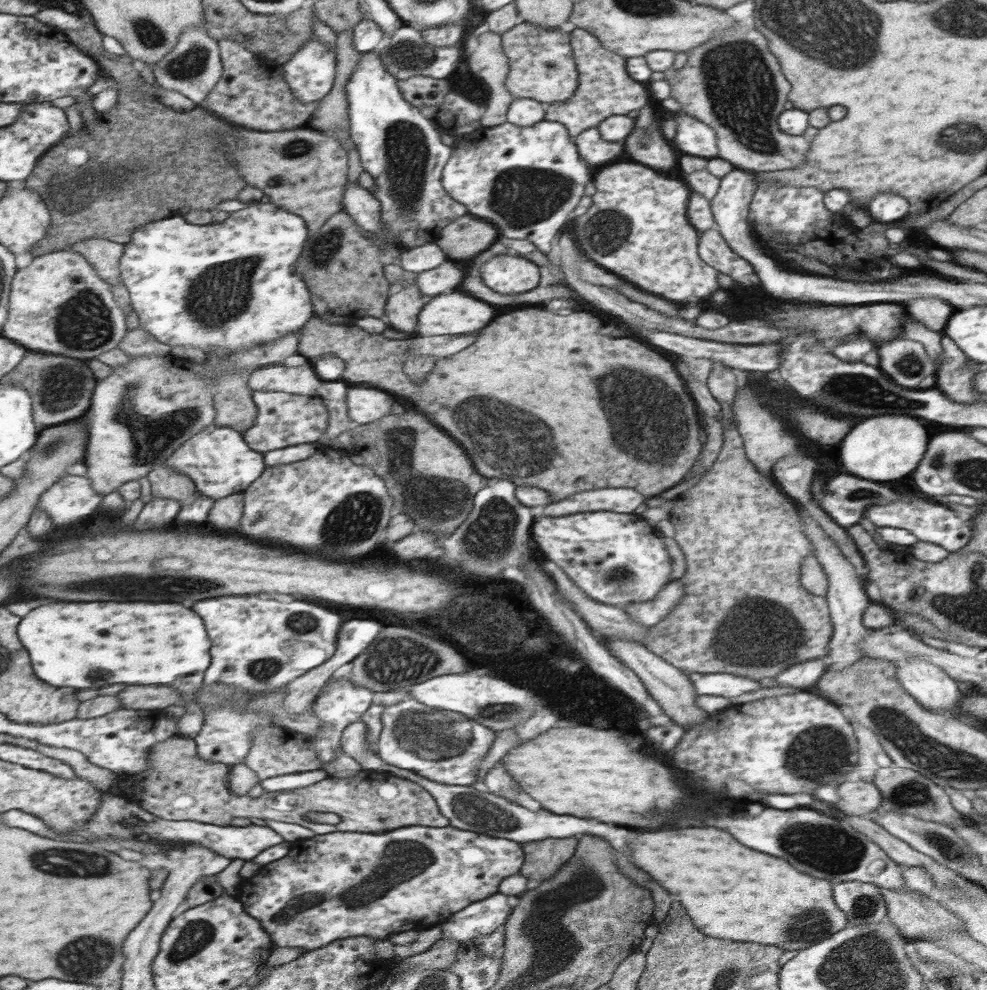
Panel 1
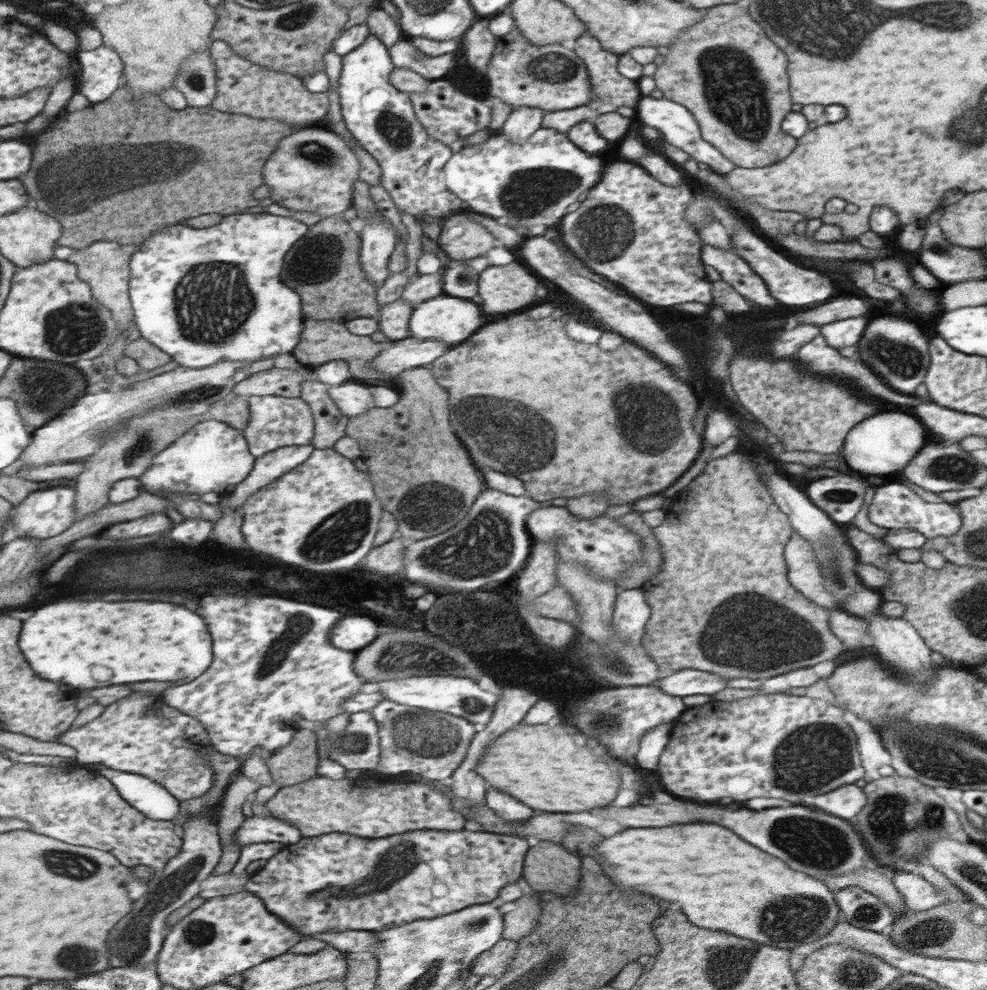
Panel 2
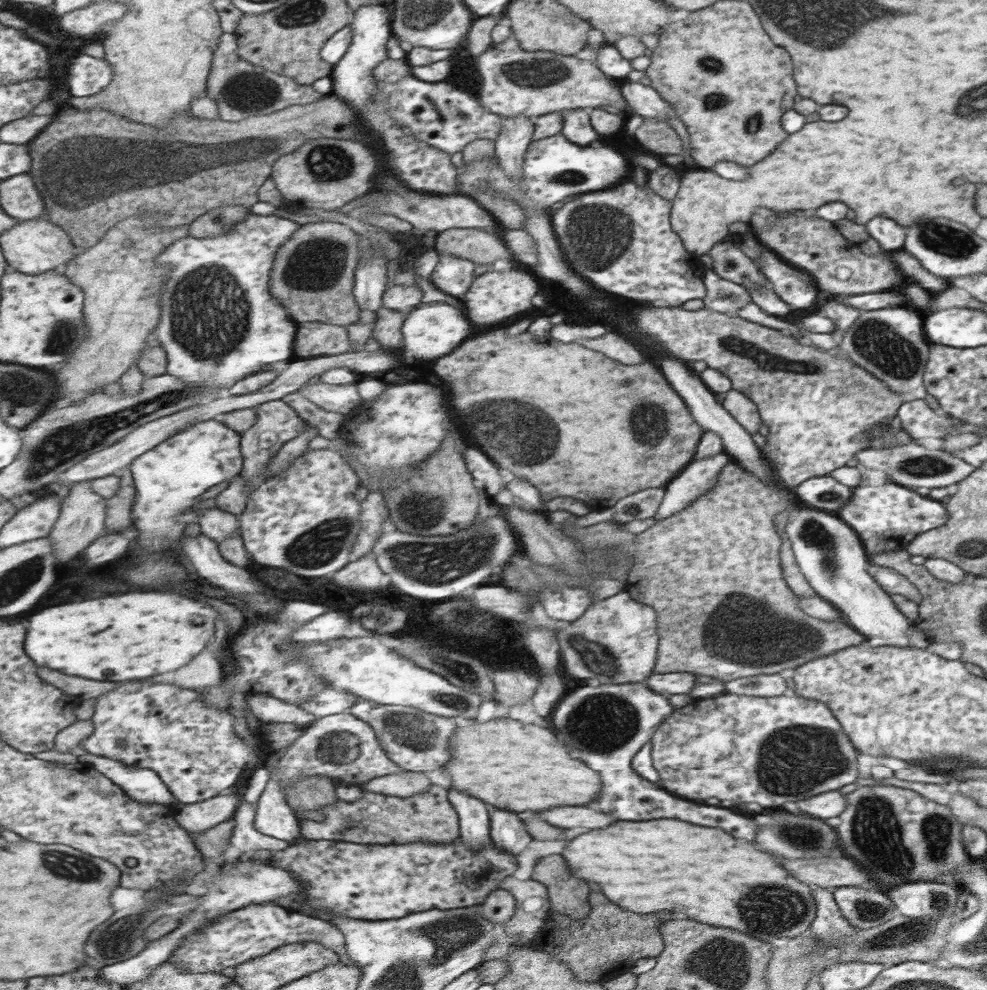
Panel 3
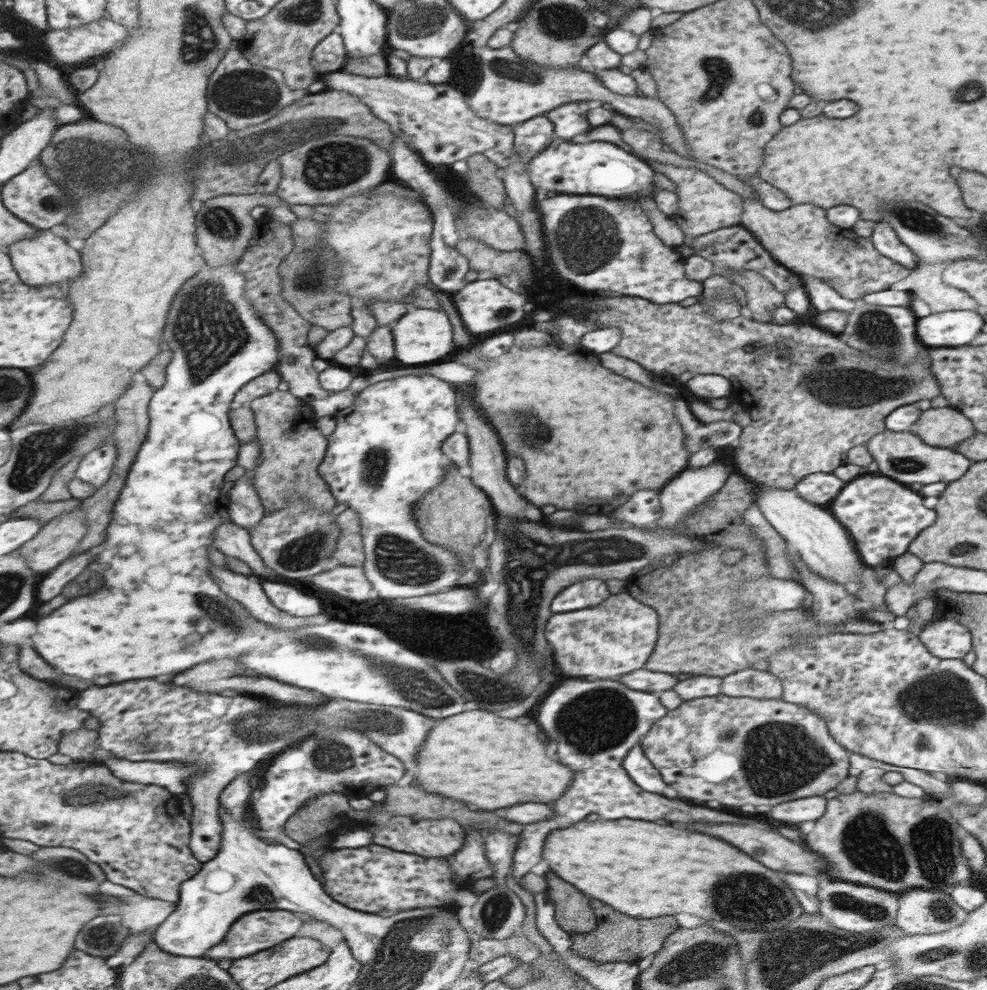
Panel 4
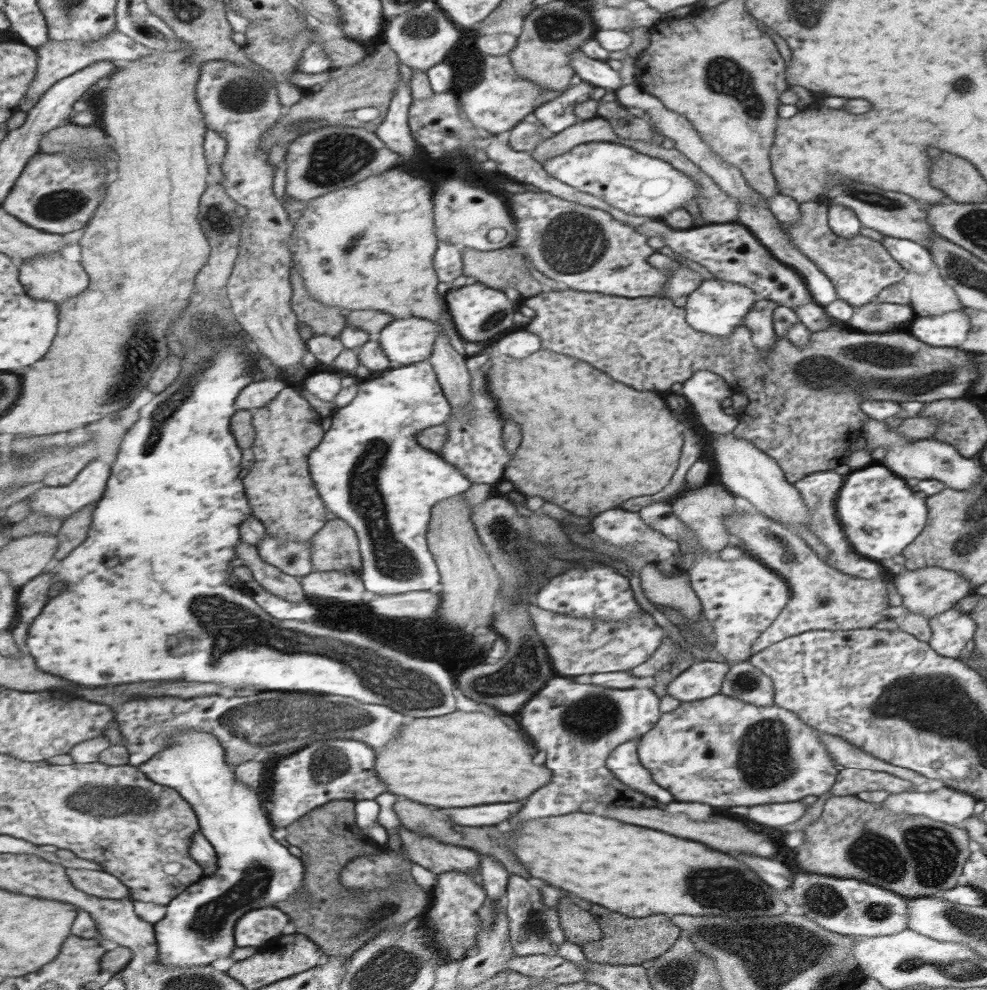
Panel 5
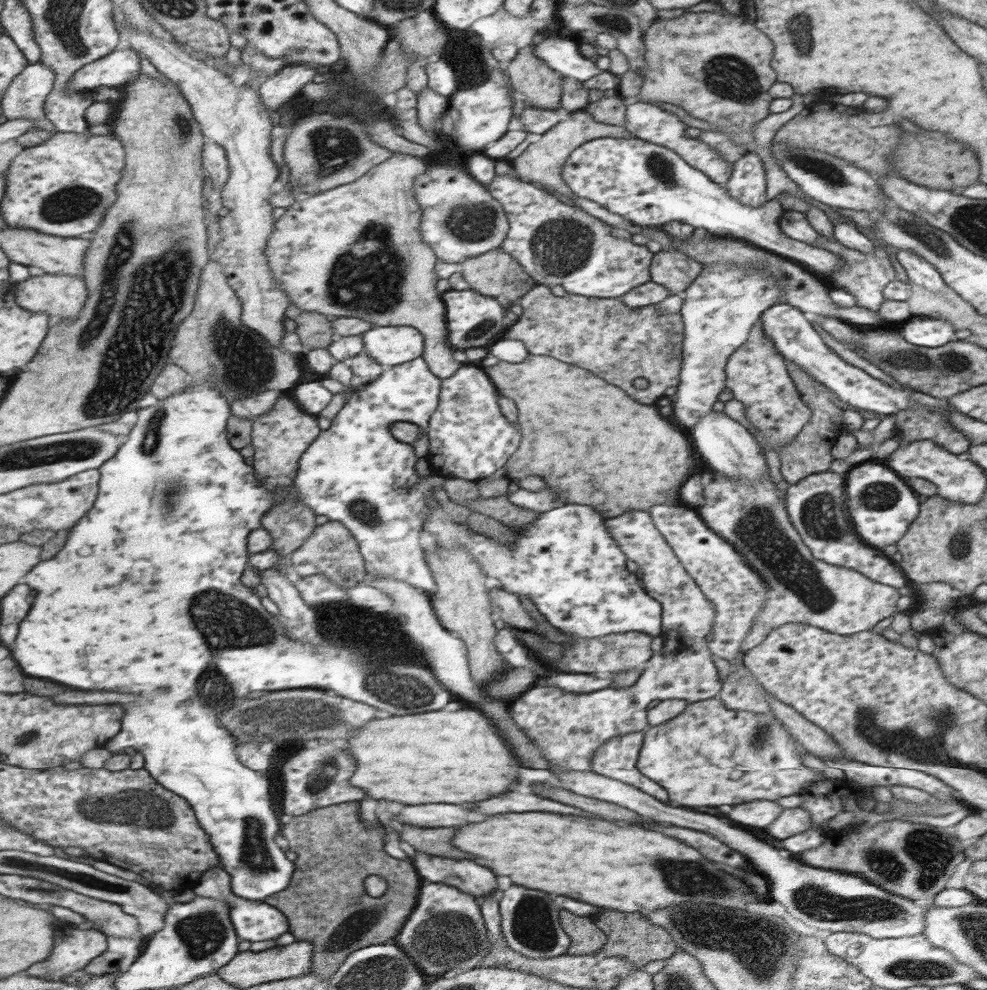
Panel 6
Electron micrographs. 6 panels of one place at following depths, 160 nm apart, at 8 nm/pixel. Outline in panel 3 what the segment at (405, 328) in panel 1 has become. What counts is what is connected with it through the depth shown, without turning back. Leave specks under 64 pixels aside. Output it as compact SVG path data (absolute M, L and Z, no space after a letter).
M382 306L377 312L374 327L374 336L382 348L399 350L402 346L402 334L400 331L405 314Z

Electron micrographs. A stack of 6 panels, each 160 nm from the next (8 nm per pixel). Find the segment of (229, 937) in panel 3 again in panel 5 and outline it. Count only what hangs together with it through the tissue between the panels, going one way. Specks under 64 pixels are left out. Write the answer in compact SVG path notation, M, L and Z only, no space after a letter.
M274 907L251 911L237 924L236 944L239 948L267 946L285 934L289 922L288 914Z

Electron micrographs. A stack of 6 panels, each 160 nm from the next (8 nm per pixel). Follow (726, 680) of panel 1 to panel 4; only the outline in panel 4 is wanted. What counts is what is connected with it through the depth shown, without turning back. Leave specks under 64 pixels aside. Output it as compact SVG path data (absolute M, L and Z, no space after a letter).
M643 667L620 676L617 681L631 689L639 689L643 692L655 691L657 694L660 694L673 688L678 680L675 675L653 672Z

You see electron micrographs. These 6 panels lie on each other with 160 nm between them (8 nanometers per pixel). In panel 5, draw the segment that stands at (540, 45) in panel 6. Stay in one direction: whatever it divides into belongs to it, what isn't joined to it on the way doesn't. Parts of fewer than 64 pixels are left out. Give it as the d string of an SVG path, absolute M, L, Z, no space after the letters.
M578 50L571 54L571 66L579 73L577 79L589 85L603 88L607 92L615 92L622 86L619 73L611 69L605 61L585 57Z

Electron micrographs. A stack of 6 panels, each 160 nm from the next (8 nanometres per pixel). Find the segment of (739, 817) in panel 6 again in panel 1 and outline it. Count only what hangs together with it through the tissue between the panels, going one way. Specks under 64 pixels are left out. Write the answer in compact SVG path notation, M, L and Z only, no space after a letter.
M848 781L837 787L839 801L831 806L845 816L860 816L875 810L882 803L882 793L875 784L864 781Z

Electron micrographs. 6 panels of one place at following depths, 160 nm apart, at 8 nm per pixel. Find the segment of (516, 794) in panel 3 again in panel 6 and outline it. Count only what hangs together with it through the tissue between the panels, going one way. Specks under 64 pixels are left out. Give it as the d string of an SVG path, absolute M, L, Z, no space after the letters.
M439 710L415 716L393 716L374 719L375 724L367 724L359 736L351 738L351 752L359 760L359 772L355 774L355 784L367 788L373 798L395 800L403 804L461 804L479 802L509 790L509 784L517 780L517 762L513 760L511 748L497 734L489 718L477 710Z

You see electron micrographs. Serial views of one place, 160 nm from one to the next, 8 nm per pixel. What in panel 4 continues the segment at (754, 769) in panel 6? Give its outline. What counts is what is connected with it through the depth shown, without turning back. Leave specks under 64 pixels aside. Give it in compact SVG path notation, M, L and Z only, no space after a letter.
M721 693L712 697L699 697L684 701L677 708L667 712L667 718L659 719L650 730L646 732L638 746L647 748L647 756L651 756L651 764L655 764L655 768L659 768L659 772L663 772L663 780L671 780L667 784L675 786L677 794L689 800L697 800L697 802L709 802L715 800L723 806L775 806L783 802L807 798L810 796L821 796L827 790L837 787L844 778L846 778L848 763L848 751L842 747L830 734L826 721L817 716L814 712L809 712L800 704L788 703L779 699L756 699L747 697L730 697Z

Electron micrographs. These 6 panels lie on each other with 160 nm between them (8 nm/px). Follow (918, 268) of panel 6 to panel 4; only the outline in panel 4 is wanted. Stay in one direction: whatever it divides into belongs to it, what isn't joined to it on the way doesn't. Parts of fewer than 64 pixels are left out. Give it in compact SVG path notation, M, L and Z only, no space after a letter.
M875 222L872 231L873 233L867 241L874 246L879 254L890 258L893 262L899 263L908 270L915 267L918 260L908 246L897 240L891 226Z

